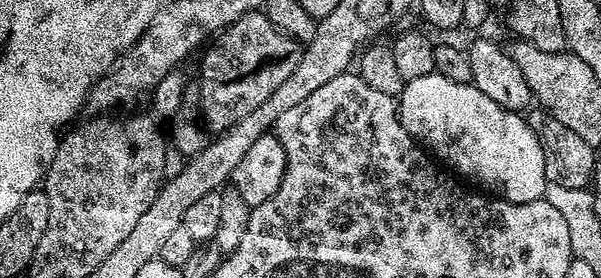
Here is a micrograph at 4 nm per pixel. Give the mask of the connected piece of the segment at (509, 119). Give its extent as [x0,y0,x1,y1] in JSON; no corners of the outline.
[397,72,549,203]

